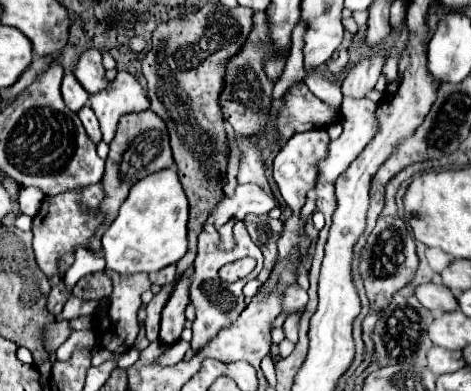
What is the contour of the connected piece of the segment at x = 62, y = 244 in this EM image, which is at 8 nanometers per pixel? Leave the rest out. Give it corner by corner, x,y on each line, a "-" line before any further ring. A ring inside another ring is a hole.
95,183
95,185
89,185
85,187
79,197
77,193
61,193
61,195
55,195
55,197
45,197
43,203
41,203
41,209
37,211
37,215
33,217
33,251
35,251
35,259
37,259
37,265
41,267
41,271
49,277
49,279
55,279
55,275
61,275
59,273
59,261
63,255
67,253
75,253
77,247
85,247
89,249
89,241
91,237
95,235
95,231
99,229
99,225
105,221
99,205
105,197
105,191
103,191
103,185
101,183
-
81,201
91,205
93,213
91,215
85,215
79,211
79,203

